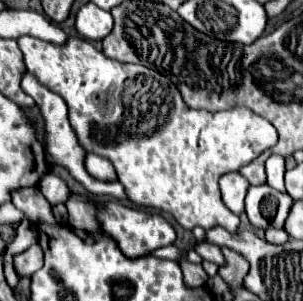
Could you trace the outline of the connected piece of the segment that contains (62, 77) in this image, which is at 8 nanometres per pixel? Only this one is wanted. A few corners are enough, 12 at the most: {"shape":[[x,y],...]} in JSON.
{"shape":[[81,36],[17,42],[131,202],[183,228],[239,216],[219,178],[277,144],[243,106]]}

